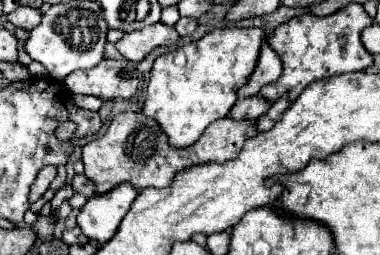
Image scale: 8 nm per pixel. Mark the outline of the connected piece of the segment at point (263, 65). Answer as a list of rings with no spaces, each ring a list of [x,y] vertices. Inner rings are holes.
[[[267,42],[261,44],[261,52],[259,52],[259,58],[257,58],[257,66],[253,70],[253,74],[249,76],[247,84],[239,88],[237,96],[239,98],[247,98],[247,96],[257,96],[259,90],[265,86],[265,84],[271,84],[275,82],[279,76],[281,76],[281,60],[277,56],[277,52],[273,48],[269,48]]]

